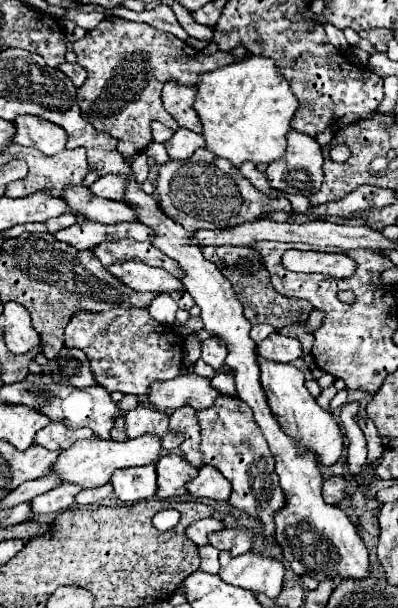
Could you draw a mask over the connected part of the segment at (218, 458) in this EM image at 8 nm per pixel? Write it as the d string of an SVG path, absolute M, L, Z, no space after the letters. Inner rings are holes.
M218 395L216 405L198 411L196 417L202 433L200 449L204 465L216 467L232 485L232 497L228 499L228 503L248 517L260 521L266 541L276 543L272 517L284 507L284 491L276 481L272 453L268 449L268 443L264 441L264 435L260 433L260 427L254 421L252 409L248 409L248 403L244 403L240 397Z

